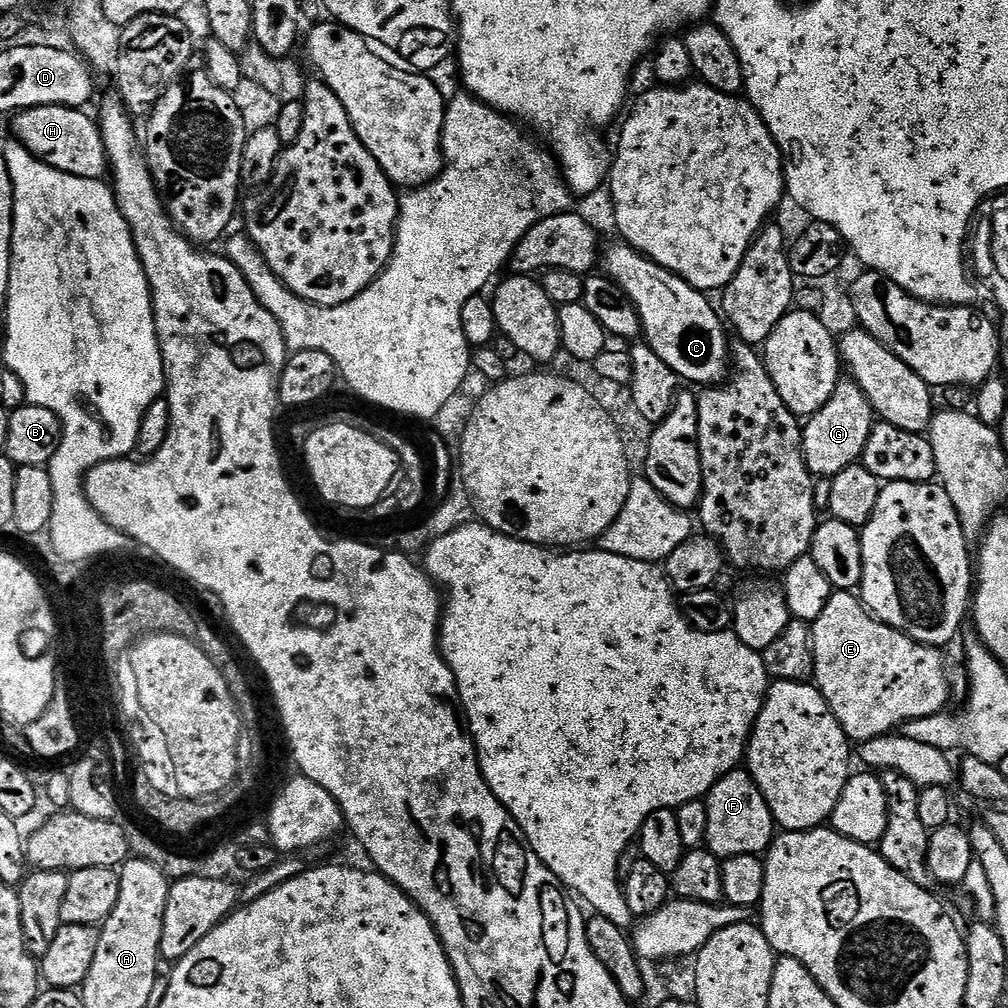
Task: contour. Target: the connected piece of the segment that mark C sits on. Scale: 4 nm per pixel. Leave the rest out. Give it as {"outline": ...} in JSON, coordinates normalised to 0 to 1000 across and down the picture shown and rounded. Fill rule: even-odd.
{"outline":[[[618,240],[598,247],[597,266],[630,304],[638,336],[676,378],[709,383],[723,372],[724,335],[718,331],[720,321],[715,311],[706,307],[699,291]]]}

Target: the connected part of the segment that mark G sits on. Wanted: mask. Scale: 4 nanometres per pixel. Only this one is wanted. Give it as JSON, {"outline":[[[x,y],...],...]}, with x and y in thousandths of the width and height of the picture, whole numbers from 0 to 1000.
{"outline":[[[834,376],[823,399],[801,414],[797,422],[798,453],[807,473],[824,474],[839,466],[839,462],[850,459],[859,446],[859,435],[863,435],[866,420],[867,410],[857,388],[849,382],[848,377]]]}

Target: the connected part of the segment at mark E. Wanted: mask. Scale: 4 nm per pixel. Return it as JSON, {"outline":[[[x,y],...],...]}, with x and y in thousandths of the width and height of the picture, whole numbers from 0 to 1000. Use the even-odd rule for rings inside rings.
{"outline":[[[826,586],[823,597],[819,597],[819,605],[815,605],[805,620],[808,678],[815,692],[819,692],[842,735],[856,736],[880,730],[888,727],[898,714],[929,710],[941,701],[942,666],[937,660],[937,651],[933,648],[936,646],[924,639],[912,639],[890,623],[876,619],[857,602],[852,590]]]}

